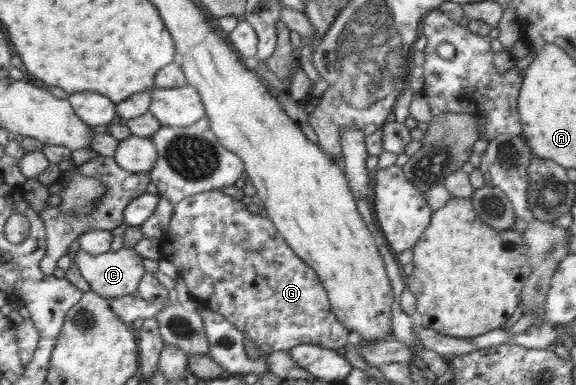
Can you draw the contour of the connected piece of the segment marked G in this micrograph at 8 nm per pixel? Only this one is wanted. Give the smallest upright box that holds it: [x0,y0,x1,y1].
[159,190,351,356]

